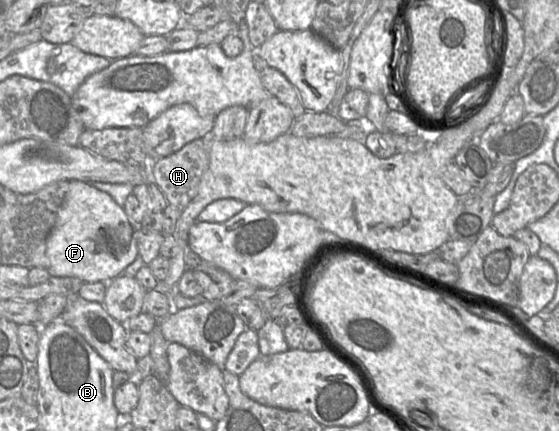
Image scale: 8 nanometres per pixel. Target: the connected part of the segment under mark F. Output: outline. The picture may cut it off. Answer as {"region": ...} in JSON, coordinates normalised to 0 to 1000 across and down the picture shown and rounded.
{"region":[[[129,418],[84,555],[84,629],[91,640],[136,643],[152,657],[195,654],[249,594],[240,555],[245,527],[193,448],[157,422]]]}

